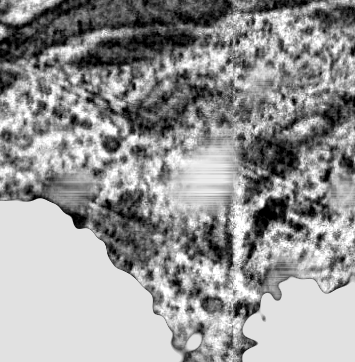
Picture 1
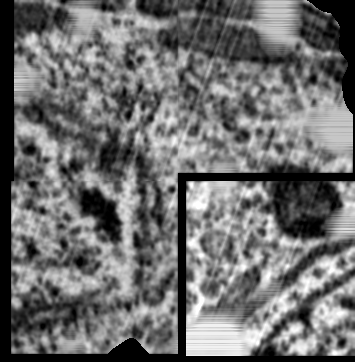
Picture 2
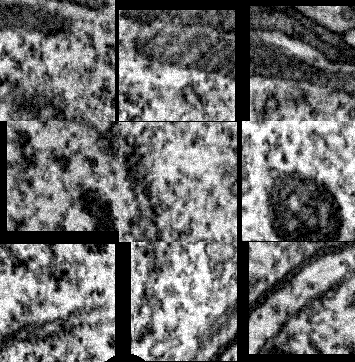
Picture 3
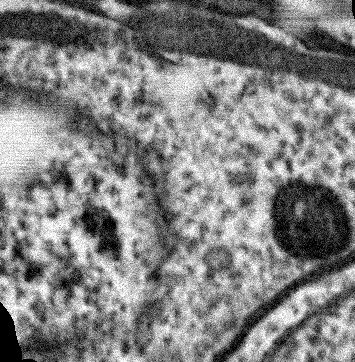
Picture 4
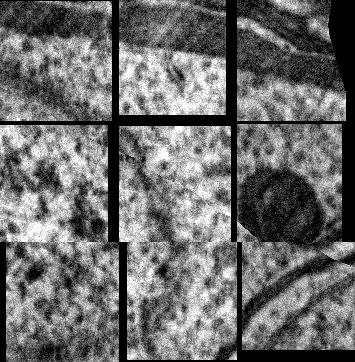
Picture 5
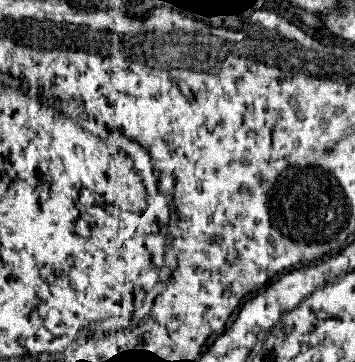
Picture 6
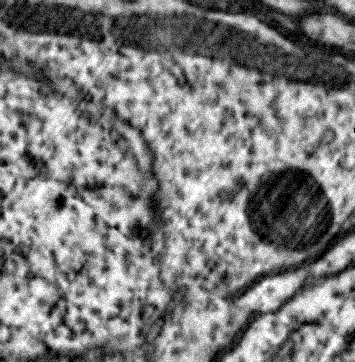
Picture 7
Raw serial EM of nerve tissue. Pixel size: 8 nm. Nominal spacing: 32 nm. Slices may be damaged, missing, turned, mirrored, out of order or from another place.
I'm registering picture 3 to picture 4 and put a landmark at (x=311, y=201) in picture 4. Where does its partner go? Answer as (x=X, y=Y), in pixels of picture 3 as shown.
(x=306, y=192)

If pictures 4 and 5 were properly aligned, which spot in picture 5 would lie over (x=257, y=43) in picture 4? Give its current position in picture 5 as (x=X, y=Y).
(x=249, y=44)

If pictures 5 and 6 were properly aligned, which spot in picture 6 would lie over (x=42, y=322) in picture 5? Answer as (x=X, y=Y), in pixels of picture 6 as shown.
(x=22, y=326)

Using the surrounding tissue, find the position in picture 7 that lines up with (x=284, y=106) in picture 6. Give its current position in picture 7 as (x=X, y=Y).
(x=264, y=110)

